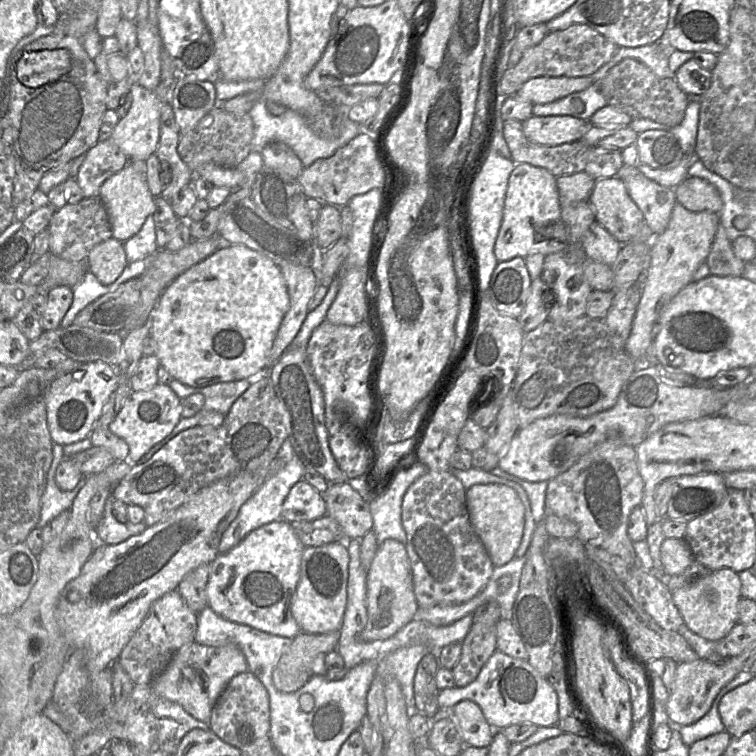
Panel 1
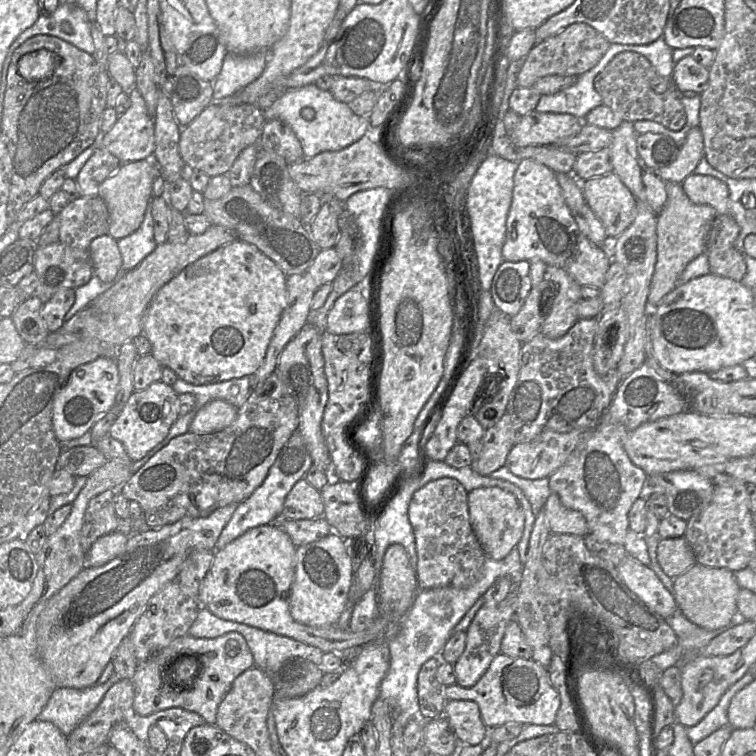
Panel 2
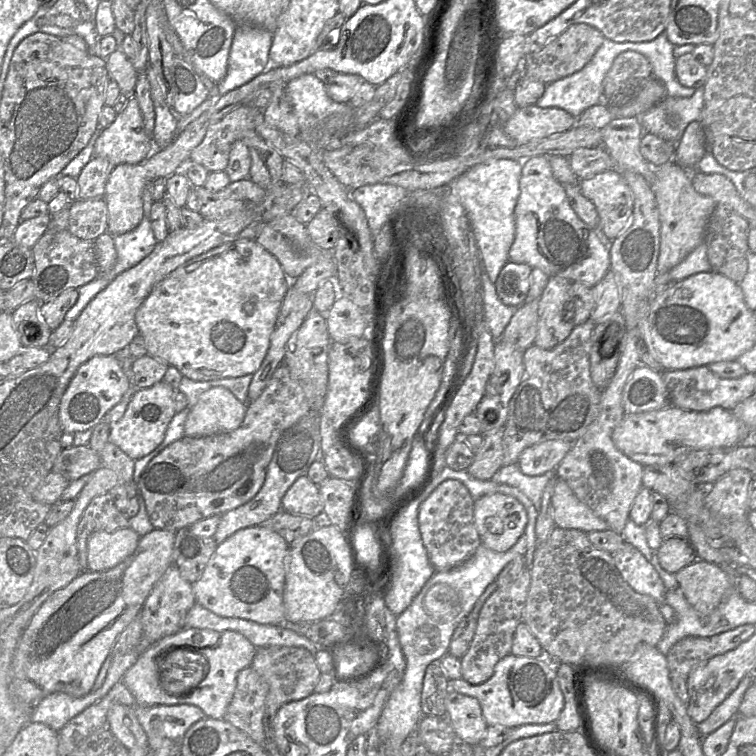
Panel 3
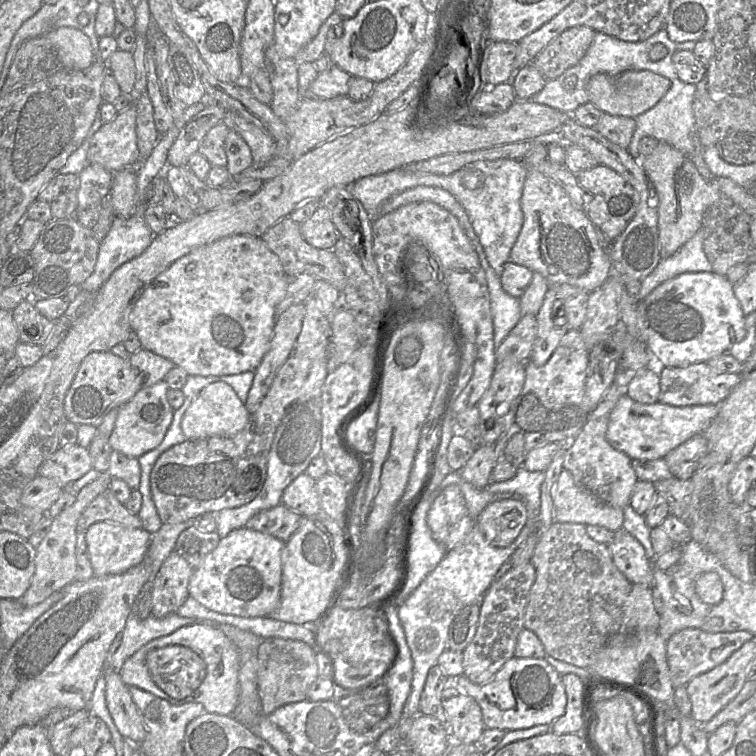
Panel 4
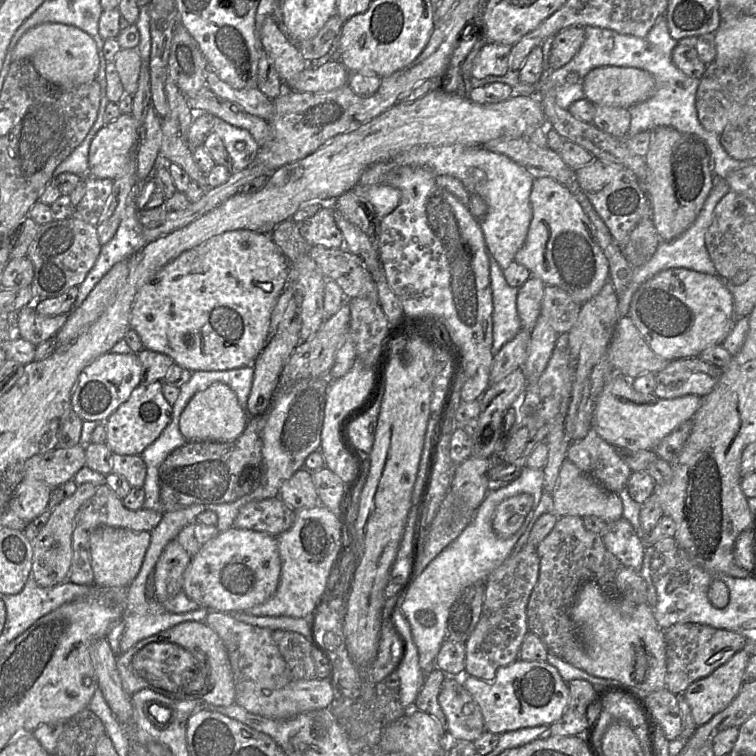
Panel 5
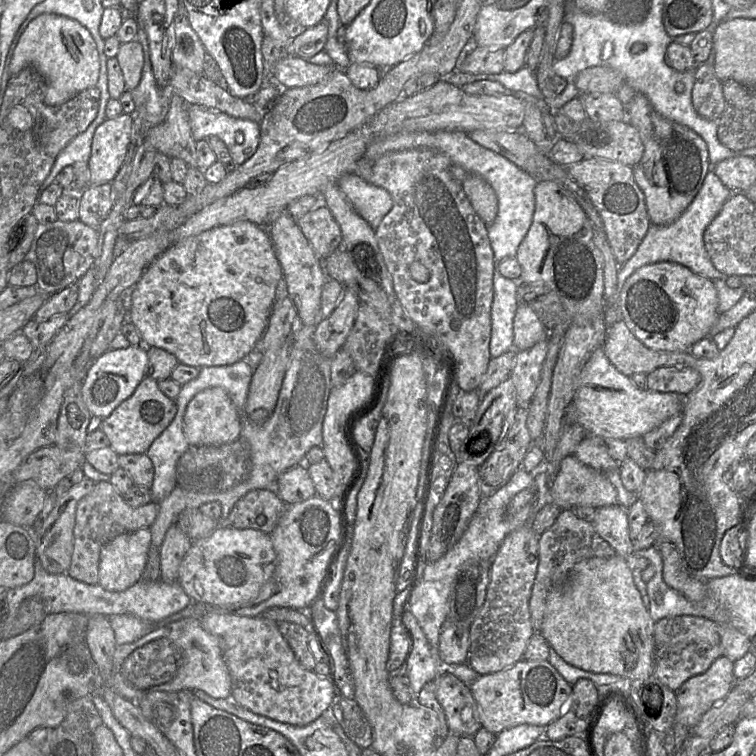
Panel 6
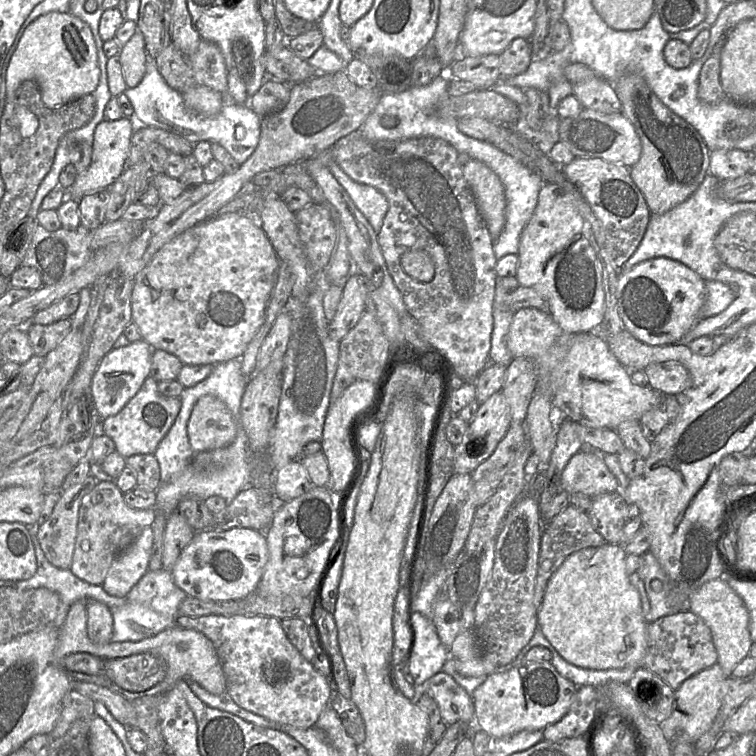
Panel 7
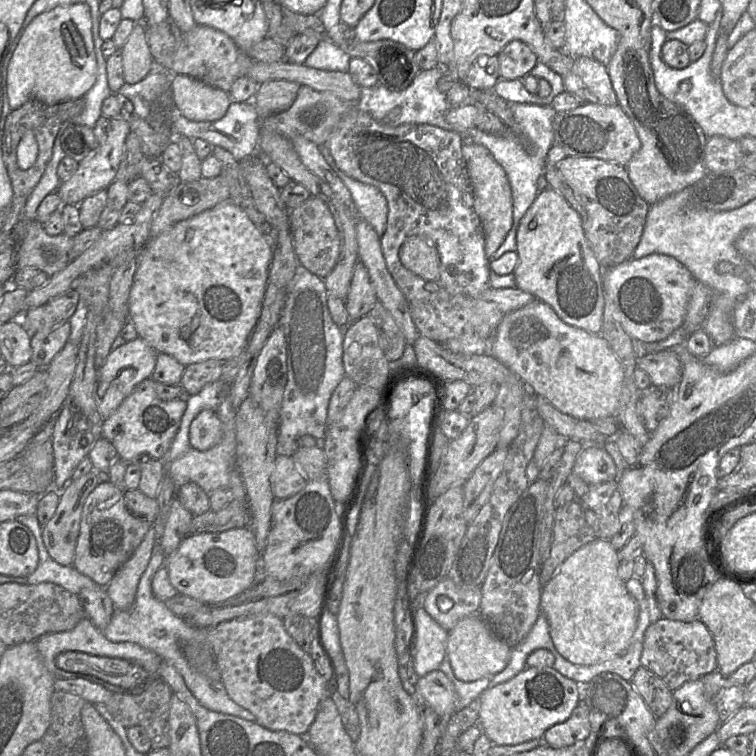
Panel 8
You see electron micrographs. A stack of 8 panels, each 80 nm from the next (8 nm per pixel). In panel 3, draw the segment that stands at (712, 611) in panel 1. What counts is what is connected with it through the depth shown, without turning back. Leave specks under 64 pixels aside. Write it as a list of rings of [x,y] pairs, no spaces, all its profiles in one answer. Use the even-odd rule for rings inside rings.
[[[695,560],[676,574],[687,602],[698,612],[712,612],[733,587],[733,577],[720,566]]]

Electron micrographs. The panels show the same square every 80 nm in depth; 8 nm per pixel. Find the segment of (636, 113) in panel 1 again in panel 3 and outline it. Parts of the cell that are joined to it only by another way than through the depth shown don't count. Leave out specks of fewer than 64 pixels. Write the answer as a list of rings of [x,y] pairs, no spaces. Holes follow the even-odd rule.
[[[635,51],[619,54],[603,81],[603,101],[607,106],[621,106],[632,100],[644,83],[653,77],[649,60]]]

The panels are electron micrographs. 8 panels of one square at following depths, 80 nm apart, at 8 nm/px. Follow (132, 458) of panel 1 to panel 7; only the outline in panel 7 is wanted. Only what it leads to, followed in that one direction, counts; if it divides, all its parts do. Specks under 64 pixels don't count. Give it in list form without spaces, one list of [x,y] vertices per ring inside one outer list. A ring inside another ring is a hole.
[[[147,377],[140,390],[115,415],[104,420],[99,432],[108,435],[115,444],[116,451],[128,458],[136,454],[154,454],[160,441],[174,424],[181,408],[178,397],[163,396],[153,377]]]

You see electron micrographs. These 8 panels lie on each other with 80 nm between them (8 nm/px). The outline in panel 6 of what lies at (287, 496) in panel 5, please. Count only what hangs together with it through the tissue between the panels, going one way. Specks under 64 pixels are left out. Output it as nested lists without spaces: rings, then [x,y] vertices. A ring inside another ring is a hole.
[[[296,465],[283,472],[277,480],[277,494],[287,506],[314,497],[316,491],[307,467]]]

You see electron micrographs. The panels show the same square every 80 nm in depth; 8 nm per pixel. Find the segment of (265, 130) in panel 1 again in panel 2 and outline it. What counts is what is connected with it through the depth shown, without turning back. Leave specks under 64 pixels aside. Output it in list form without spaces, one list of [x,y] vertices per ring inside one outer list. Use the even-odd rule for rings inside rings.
[[[315,84],[283,90],[274,104],[263,111],[265,120],[279,120],[288,125],[298,138],[305,159],[311,159],[325,151],[338,151],[359,140],[369,130],[367,116],[358,116],[347,103],[334,98],[330,91],[322,90]],[[304,108],[314,110],[314,118],[306,120],[301,111]]]

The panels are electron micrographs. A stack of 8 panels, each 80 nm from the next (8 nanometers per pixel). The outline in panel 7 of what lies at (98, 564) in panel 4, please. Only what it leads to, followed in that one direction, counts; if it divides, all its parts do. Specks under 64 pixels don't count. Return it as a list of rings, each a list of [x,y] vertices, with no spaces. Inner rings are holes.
[[[147,527],[113,561],[101,585],[106,593],[119,598],[129,593],[148,571],[152,544],[153,530]]]

